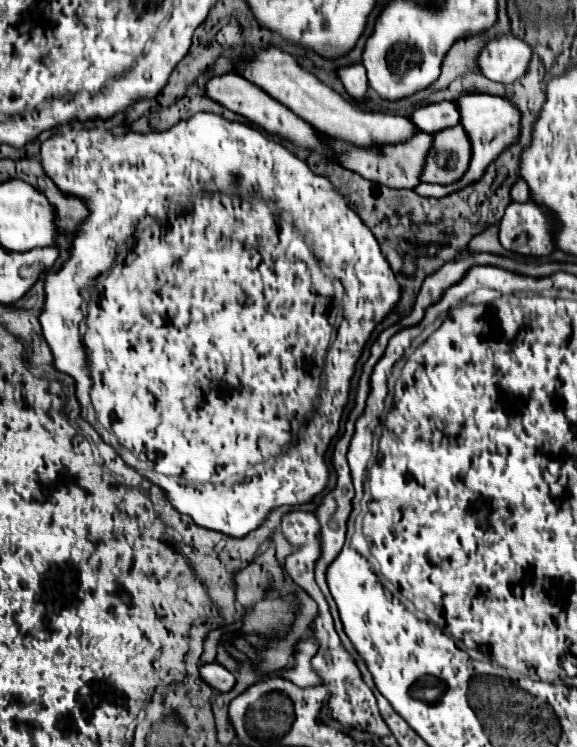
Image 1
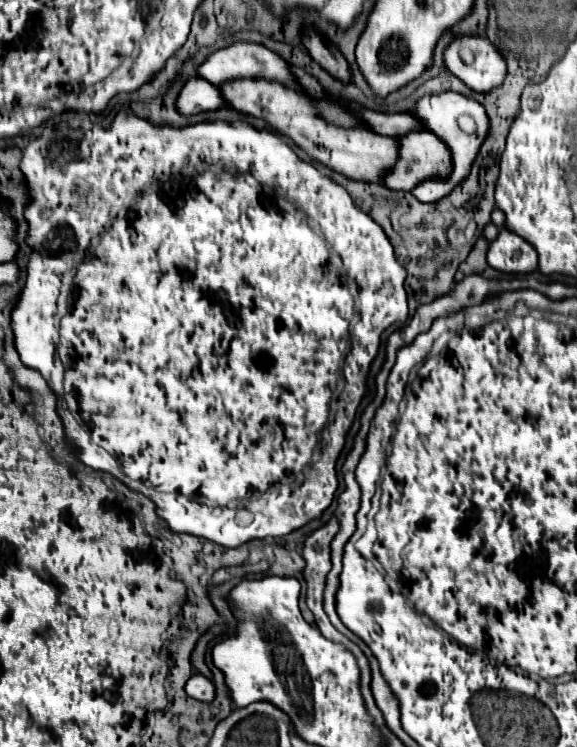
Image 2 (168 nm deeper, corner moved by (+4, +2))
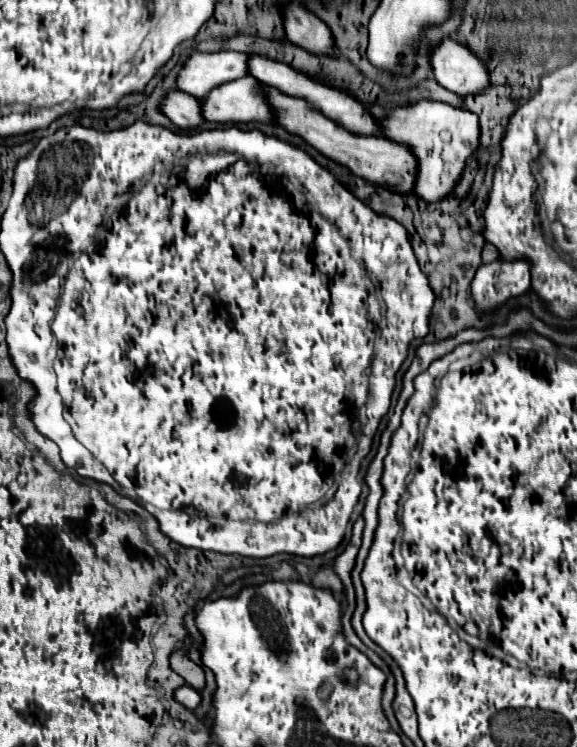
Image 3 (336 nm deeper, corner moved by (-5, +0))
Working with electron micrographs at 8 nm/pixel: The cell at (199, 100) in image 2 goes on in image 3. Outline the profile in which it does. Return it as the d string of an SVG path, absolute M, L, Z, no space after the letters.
M182 90L168 92L164 102L160 104L160 110L178 126L178 128L194 128L198 126L202 116L202 100L196 96L190 96Z

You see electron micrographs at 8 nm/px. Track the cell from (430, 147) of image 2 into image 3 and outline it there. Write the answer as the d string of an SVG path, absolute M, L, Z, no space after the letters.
M270 88L270 102L276 104L280 116L278 124L284 126L288 132L302 136L308 144L312 144L318 152L328 156L330 160L350 168L356 176L384 186L398 194L408 194L414 190L416 176L418 176L418 158L414 156L412 148L408 144L400 144L394 140L384 140L376 136L358 136L336 124L334 120L328 120L324 114L320 114L314 106L310 106L306 100L282 94L280 90Z

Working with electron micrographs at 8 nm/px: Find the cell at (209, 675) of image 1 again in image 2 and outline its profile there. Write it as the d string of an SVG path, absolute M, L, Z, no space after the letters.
M193 674L189 678L189 682L185 684L185 692L187 692L187 696L191 696L199 702L211 702L215 696L215 688L213 688L211 680L207 680L201 674Z

